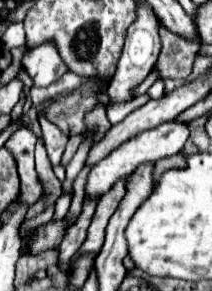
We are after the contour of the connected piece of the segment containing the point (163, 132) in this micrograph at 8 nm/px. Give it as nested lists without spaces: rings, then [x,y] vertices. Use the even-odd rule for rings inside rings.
[[[165,122],[153,130],[143,132],[141,136],[135,136],[133,140],[121,144],[117,150],[113,150],[105,160],[101,160],[101,164],[97,164],[89,172],[89,182],[85,188],[87,196],[103,196],[111,188],[111,184],[115,184],[123,176],[129,176],[143,162],[155,162],[159,158],[169,158],[169,156],[181,152],[189,134],[191,134],[191,130],[189,130],[187,122]]]

